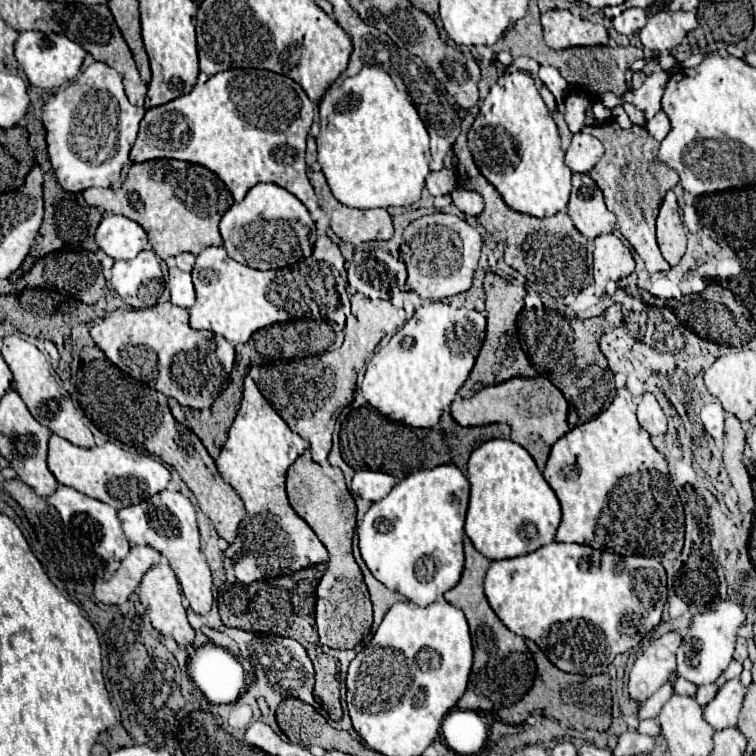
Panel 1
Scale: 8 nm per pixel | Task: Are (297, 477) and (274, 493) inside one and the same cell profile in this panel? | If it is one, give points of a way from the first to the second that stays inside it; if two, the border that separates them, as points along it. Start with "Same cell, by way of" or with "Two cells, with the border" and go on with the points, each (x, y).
Two cells, with the border (308, 453), (300, 455), (292, 463), (287, 472), (285, 488), (290, 505), (302, 519), (306, 520), (306, 523), (308, 523), (314, 533)

